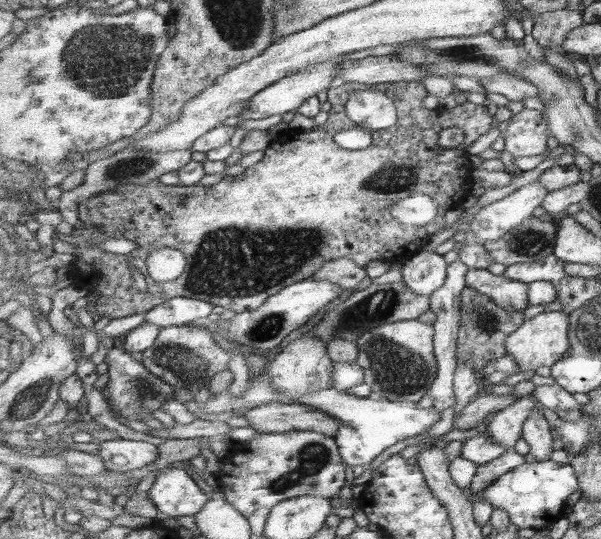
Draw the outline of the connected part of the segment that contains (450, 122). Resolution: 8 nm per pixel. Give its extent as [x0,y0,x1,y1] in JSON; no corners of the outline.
[54,82,494,320]

